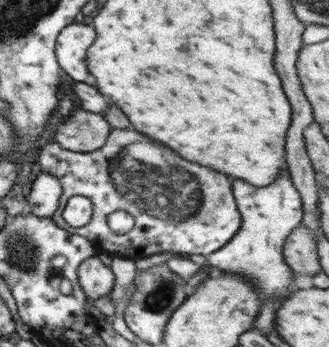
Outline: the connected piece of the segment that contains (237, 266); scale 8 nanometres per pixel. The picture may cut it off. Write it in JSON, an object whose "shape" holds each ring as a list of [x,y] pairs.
{"shape":[[[281,170],[277,179],[272,184],[263,187],[253,187],[241,179],[233,181],[232,192],[236,206],[242,217],[241,229],[237,235],[229,240],[221,249],[210,253],[207,258],[207,265],[210,265],[214,272],[225,272],[230,274],[241,274],[250,282],[253,282],[260,289],[262,299],[277,297],[279,301],[287,299],[291,293],[295,293],[299,287],[295,285],[295,275],[285,263],[283,257],[283,246],[285,240],[293,229],[297,229],[302,223],[302,197],[290,177],[290,171]]]}

